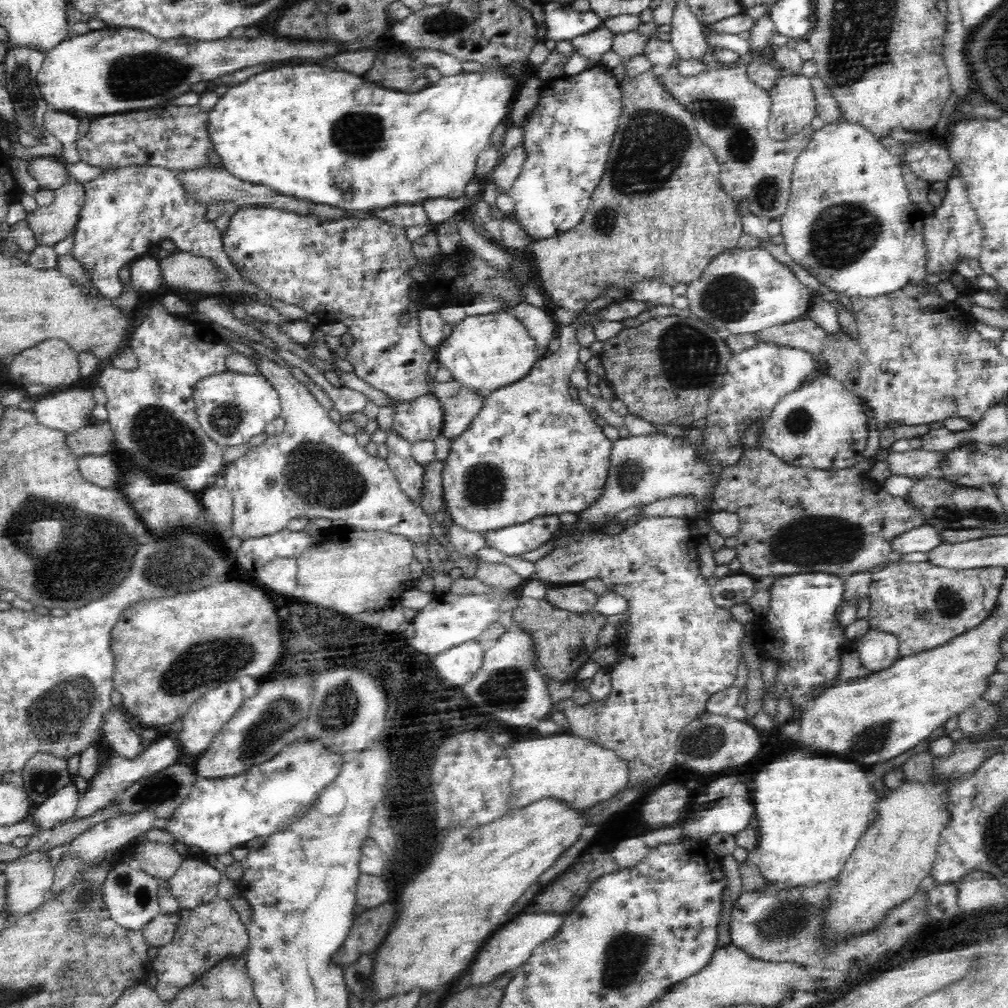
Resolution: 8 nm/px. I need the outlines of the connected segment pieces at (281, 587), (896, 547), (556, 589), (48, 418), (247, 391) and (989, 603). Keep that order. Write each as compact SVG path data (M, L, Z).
M278 558L256 570L256 578L270 590L276 590L278 594L296 592L296 574L295 558Z
M930 525L918 526L901 536L892 538L890 545L892 550L901 554L910 554L910 552L930 552L932 548L944 544L941 536L941 530Z
M582 584L550 585L546 590L546 600L556 608L568 612L593 612L598 595L586 589Z
M72 388L42 400L37 397L31 411L40 424L72 434L95 420L92 416L94 405L93 390Z
M225 369L212 376L204 376L196 382L193 400L201 429L226 449L245 447L252 436L265 432L267 424L281 413L280 394L261 373Z
M928 560L924 562L889 561L880 571L872 573L867 594L870 601L867 614L869 628L896 636L900 657L932 650L972 630L990 614L996 599L999 598L1005 574L1004 566L952 570L934 566Z

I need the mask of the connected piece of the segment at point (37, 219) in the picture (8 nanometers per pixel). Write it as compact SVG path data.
M71 176L54 193L56 200L50 206L39 206L25 216L38 245L53 247L70 236L85 199L84 185Z

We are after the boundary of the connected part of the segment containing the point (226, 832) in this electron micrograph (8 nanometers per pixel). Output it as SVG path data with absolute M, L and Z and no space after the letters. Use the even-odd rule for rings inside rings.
M296 740L274 758L237 776L197 777L189 795L174 814L165 819L164 830L178 842L198 846L205 854L224 854L245 846L258 836L270 836L282 825L304 816L316 798L342 769L342 759L330 755L325 745Z

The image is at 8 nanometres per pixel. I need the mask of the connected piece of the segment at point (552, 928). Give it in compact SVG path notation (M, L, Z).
M541 912L525 913L513 917L505 922L496 932L492 934L490 940L482 946L473 960L470 971L470 981L468 988L484 988L496 981L500 976L516 971L523 964L528 962L531 952L538 944L554 936L560 930L561 924L564 924L565 915Z

